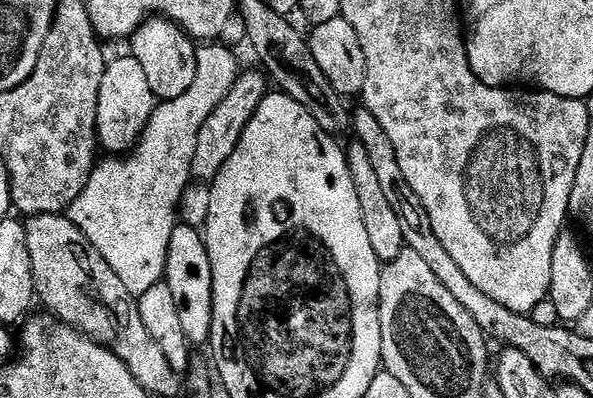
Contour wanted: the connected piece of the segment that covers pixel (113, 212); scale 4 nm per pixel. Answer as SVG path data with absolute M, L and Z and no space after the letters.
M207 42L196 47L197 75L181 98L173 98L156 103L153 114L134 149L122 158L103 158L95 165L93 174L71 203L69 217L72 223L81 230L85 238L97 248L109 267L121 278L122 285L133 297L139 297L149 290L149 286L157 286L164 279L167 270L167 255L169 254L169 238L173 238L173 230L177 223L179 204L193 177L193 153L197 150L197 138L201 134L201 126L205 126L209 114L221 106L225 94L233 90L233 82L237 82L241 65L231 48L226 48L223 42Z

